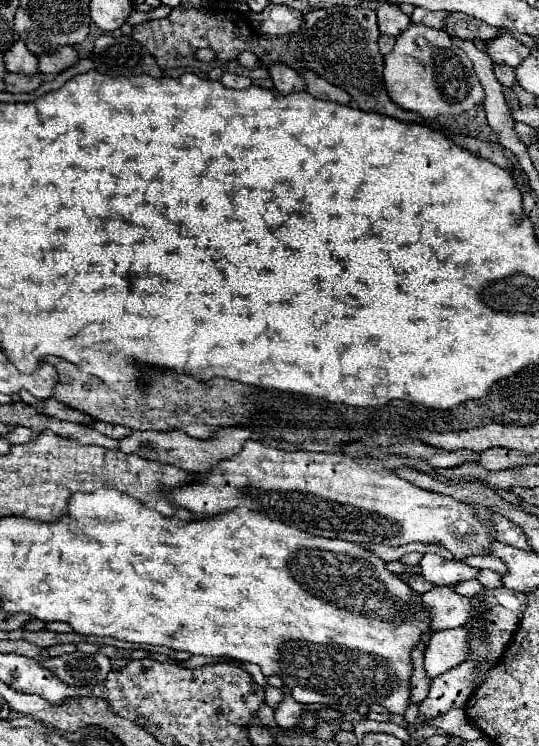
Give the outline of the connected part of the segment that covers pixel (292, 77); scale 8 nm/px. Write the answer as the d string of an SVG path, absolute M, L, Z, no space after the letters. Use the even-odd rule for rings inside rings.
M277 63L277 65L271 65L269 67L269 73L271 73L271 79L273 79L273 85L279 93L295 93L295 91L303 91L307 89L301 75L287 67L285 63Z

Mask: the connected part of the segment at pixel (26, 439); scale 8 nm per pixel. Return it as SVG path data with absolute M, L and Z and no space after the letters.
M17 427L17 431L13 429L9 435L5 435L5 439L11 443L31 443L33 439L37 439L37 433L33 433L31 429L25 429L25 427Z

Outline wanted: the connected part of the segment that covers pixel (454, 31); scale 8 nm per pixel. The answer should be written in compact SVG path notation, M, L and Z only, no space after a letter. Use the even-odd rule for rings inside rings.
M449 13L447 23L443 27L449 35L457 35L461 39L471 39L471 41L489 41L497 37L497 27L491 27L487 23L481 23L479 19L473 19L469 15L461 13Z

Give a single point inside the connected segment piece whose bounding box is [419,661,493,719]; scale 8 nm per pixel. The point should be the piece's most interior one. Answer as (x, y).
(452, 689)

